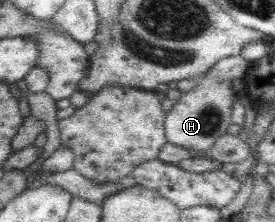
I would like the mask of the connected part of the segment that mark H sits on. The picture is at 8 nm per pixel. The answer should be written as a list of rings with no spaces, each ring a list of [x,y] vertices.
[[[233,55],[223,57],[218,63],[215,63],[207,76],[201,75],[200,85],[192,91],[183,93],[173,103],[168,113],[164,112],[164,140],[166,140],[166,144],[188,149],[188,152],[196,154],[192,155],[192,158],[208,154],[216,141],[227,135],[228,127],[231,125],[230,105],[235,93],[222,80],[242,78],[248,66],[249,62],[240,55]]]

